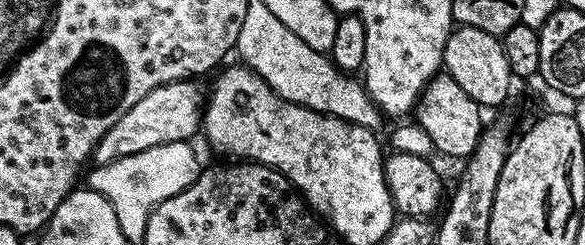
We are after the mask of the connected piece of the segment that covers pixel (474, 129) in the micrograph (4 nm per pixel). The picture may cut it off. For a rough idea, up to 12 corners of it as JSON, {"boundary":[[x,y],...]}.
{"boundary":[[448,74],[412,113],[435,153],[468,158],[484,131],[480,105]]}

